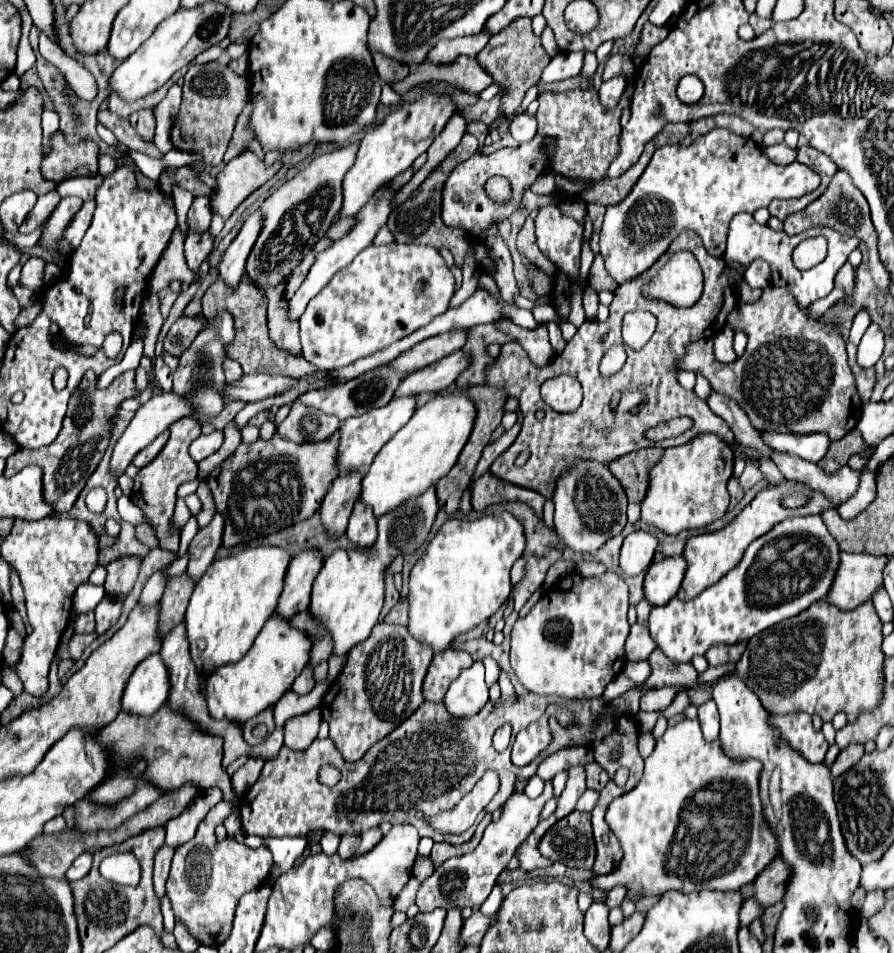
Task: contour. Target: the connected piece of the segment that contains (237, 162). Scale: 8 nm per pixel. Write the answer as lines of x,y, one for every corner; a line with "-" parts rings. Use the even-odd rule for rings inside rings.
243,151
241,155
231,159
217,175
219,189
211,199
213,211
223,219
229,219
237,205
243,203
245,197
249,197
257,187
269,181
281,169
281,165
283,165
281,161
265,165
251,151

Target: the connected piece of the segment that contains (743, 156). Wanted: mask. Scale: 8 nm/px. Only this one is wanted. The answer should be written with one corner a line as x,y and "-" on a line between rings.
703,135
689,147
659,147
629,197
619,205
607,207
599,245
605,269
617,283
625,283
651,267
683,229
697,231
707,253
723,257
733,215
739,211
755,213
759,207
767,207
773,199
803,197
819,187
819,175
807,165
801,165
799,161
777,165
767,159
763,149
759,149
751,137
729,135
729,147
723,155
711,153

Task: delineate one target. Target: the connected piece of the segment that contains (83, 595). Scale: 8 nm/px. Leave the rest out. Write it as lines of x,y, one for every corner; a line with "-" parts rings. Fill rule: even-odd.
83,583
77,591
75,591
75,599
73,599
73,605
77,609
77,613
83,613
83,611
93,611
99,601
103,599
103,587
99,585
93,585
93,583

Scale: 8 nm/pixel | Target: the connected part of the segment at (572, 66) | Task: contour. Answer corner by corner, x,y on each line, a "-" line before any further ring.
579,51
579,53
559,53
549,63
549,67
543,71
539,83
551,83
551,81
577,77
581,67
583,67
583,55
585,55
585,51

